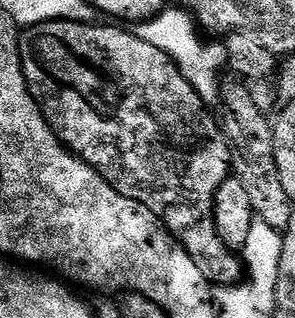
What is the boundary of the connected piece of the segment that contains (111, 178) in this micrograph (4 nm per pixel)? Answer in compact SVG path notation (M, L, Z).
M56 19L54 22L36 23L32 27L25 28L19 32L20 40L20 60L22 69L26 77L29 93L34 97L40 112L46 117L46 121L52 126L52 132L60 138L61 143L77 155L86 165L93 167L96 172L107 181L112 188L130 200L138 201L139 204L147 208L152 215L162 221L162 225L172 237L183 248L185 253L194 261L207 281L214 287L234 287L239 279L242 279L241 258L222 241L217 233L216 220L213 217L213 205L216 204L216 195L222 185L222 181L231 176L232 151L225 140L224 132L219 127L217 118L212 114L207 104L203 102L196 90L183 76L178 64L170 56L162 52L150 41L142 41L142 37L135 30L126 31L120 27L110 25L100 25L96 22L70 22L66 19Z

